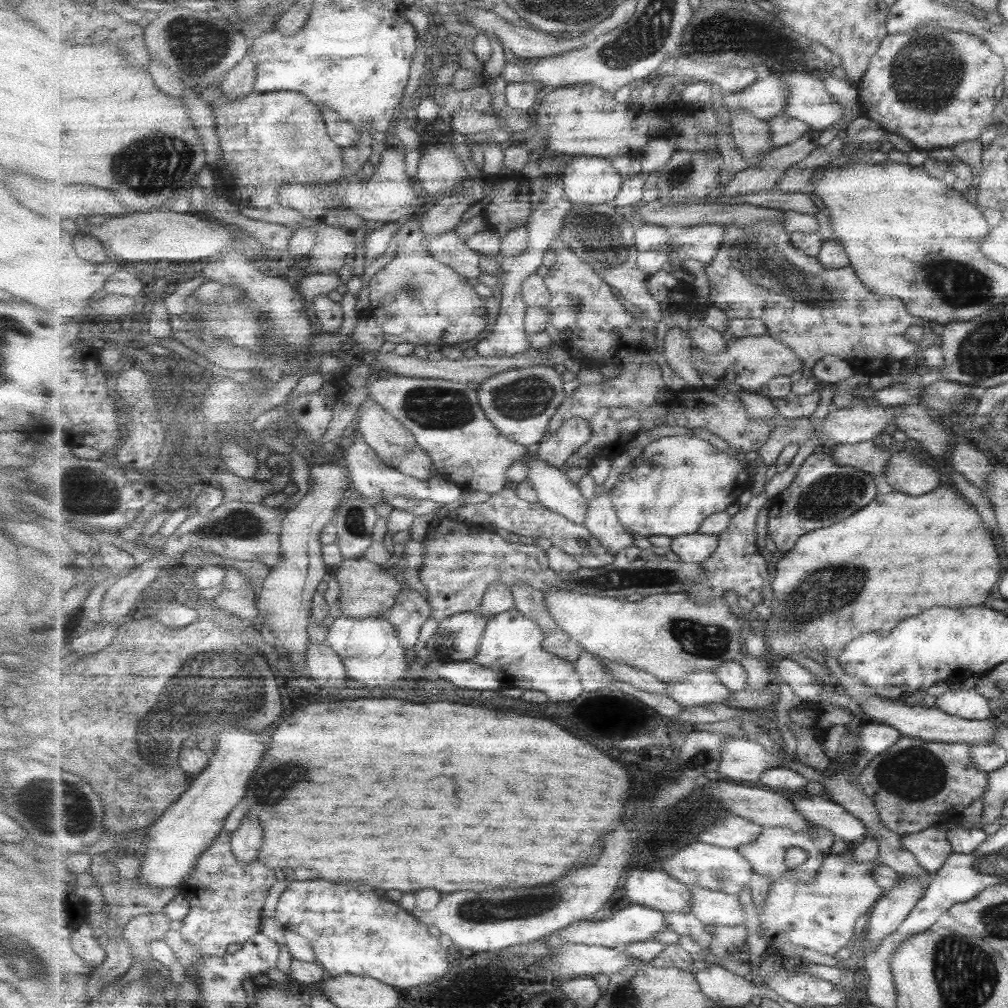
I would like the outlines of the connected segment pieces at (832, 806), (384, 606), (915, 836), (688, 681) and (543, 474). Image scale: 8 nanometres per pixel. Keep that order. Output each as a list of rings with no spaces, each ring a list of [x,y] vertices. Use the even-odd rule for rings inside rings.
[[[803,793],[785,794],[795,804],[797,812],[801,812],[801,816],[805,816],[814,826],[830,830],[835,839],[842,840],[849,846],[855,840],[863,842],[865,837],[871,835],[868,834],[865,823],[832,800],[825,800],[818,795],[803,796]]]
[[[363,557],[344,559],[337,566],[335,578],[340,586],[338,606],[341,616],[347,618],[385,617],[402,589],[401,581],[393,573]]]
[[[938,824],[921,832],[902,835],[904,847],[912,852],[920,866],[927,870],[930,883],[943,868],[946,858],[954,852],[948,839],[948,829],[949,826]]]
[[[698,670],[688,674],[676,684],[670,684],[670,697],[686,708],[705,706],[706,704],[727,705],[732,692],[717,678],[713,672]]]
[[[527,453],[523,459],[529,465],[528,481],[535,489],[538,501],[549,510],[583,525],[588,500],[569,475],[562,468],[547,464],[536,453]]]

